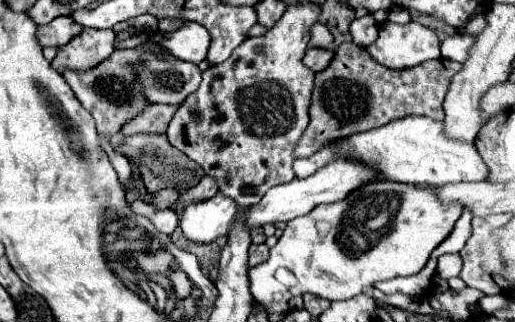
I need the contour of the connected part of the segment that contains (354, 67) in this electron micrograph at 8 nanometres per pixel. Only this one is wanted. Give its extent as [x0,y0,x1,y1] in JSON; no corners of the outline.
[295,43,461,157]

